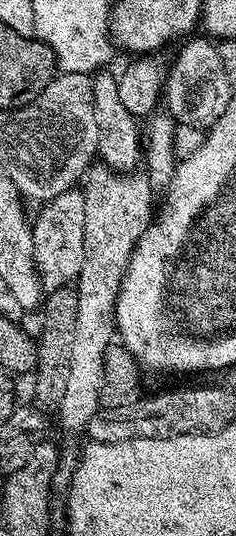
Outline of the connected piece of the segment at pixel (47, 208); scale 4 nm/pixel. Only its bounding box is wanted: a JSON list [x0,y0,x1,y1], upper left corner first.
[32,188,85,291]

